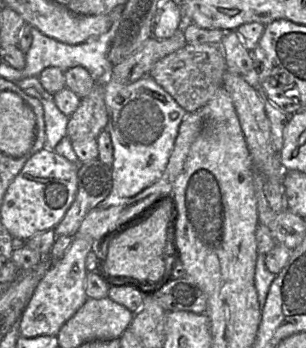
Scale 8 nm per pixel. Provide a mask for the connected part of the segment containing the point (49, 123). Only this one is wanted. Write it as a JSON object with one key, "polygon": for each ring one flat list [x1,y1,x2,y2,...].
{"polygon":[[34,88,23,90,25,94,36,98,42,104,45,121,45,145,44,149,53,151,56,145,67,137,67,124,69,117,64,115,55,105,54,101,44,99]]}

